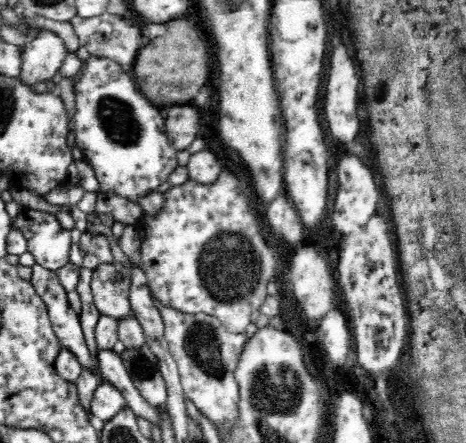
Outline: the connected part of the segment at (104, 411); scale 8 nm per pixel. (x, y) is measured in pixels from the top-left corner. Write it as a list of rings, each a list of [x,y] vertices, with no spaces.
[[[100,382],[90,404],[88,411],[90,416],[96,416],[107,423],[119,412],[129,410],[129,406],[122,393],[109,382]]]

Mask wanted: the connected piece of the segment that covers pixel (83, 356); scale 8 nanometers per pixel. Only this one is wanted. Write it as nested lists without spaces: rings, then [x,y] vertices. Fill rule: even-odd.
[[[39,263],[32,267],[32,271],[30,282],[46,305],[51,328],[57,334],[60,343],[70,349],[83,366],[93,369],[94,362],[82,334],[80,316],[68,302],[68,291],[62,287],[54,271]]]

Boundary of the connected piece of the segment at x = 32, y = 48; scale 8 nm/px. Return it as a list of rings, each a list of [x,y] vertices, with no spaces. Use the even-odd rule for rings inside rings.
[[[50,31],[40,32],[38,38],[23,48],[16,78],[27,87],[48,82],[60,72],[66,56],[68,49],[62,39]]]

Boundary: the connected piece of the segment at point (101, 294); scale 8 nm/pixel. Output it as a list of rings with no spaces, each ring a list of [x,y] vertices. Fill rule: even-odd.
[[[120,263],[98,264],[92,270],[93,303],[101,315],[115,319],[132,315],[128,305],[129,285],[129,271]]]

